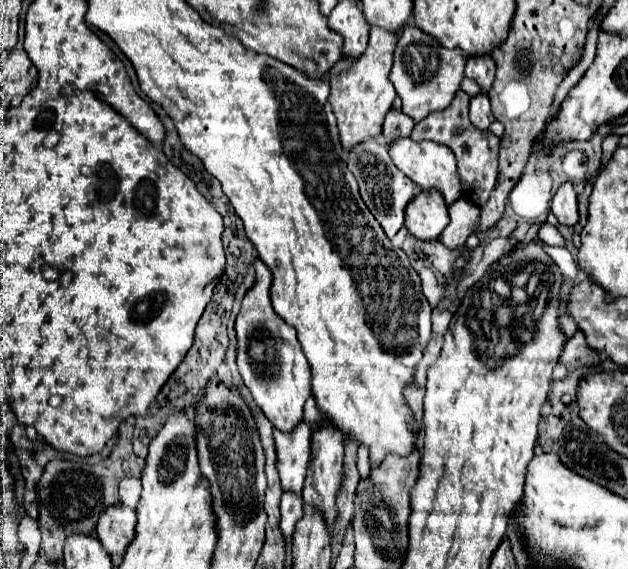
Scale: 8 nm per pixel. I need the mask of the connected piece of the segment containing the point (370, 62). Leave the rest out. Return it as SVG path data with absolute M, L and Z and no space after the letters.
M381 28L369 30L369 46L367 52L345 72L331 76L331 106L337 116L339 136L345 150L359 144L359 140L381 136L381 124L385 114L391 110L391 104L397 96L395 86L389 80L389 70L393 64L393 52L397 46L399 34L397 32L385 32Z

